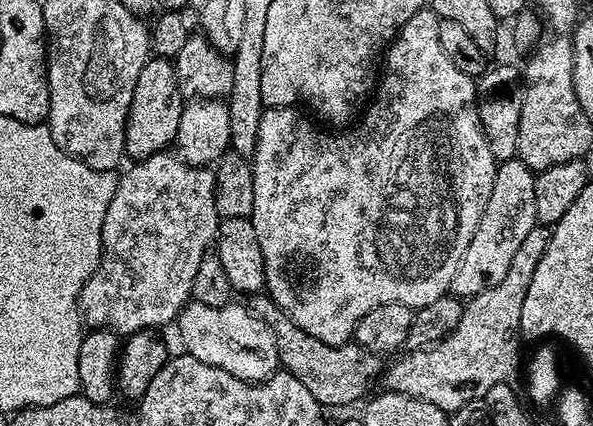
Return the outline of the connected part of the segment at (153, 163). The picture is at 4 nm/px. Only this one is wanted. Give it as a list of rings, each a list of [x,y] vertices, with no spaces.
[[[164,152],[138,159],[123,175],[118,175],[113,200],[109,200],[101,228],[103,249],[99,252],[99,265],[88,276],[77,303],[82,321],[86,325],[88,322],[88,327],[134,332],[176,321],[179,311],[191,298],[193,276],[197,276],[197,268],[219,231],[221,217],[215,207],[216,175],[209,171],[191,166],[178,153]]]

